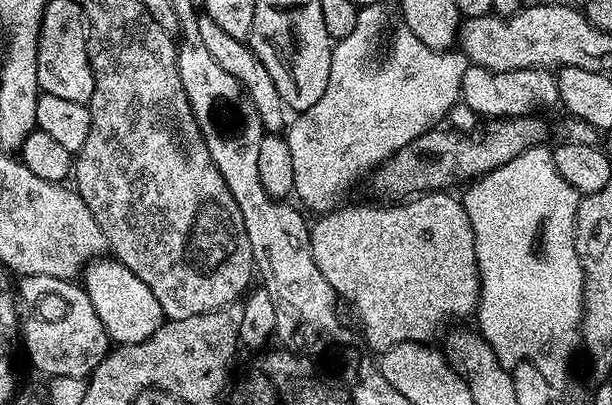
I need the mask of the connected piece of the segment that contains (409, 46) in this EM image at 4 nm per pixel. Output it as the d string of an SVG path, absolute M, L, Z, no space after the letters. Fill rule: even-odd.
M400 28L392 38L392 51L388 59L378 63L376 70L363 74L360 71L361 36L361 31L357 29L333 45L330 80L326 84L326 92L322 92L322 100L318 100L314 108L303 111L297 117L300 119L293 124L292 131L290 126L286 134L290 160L294 160L295 197L300 197L310 209L320 210L316 212L329 209L332 198L350 185L359 176L360 170L371 171L414 141L419 134L425 134L443 123L449 110L461 101L463 74L470 65L463 53L431 50L422 44L422 40L418 40L418 36L414 36L414 32Z

